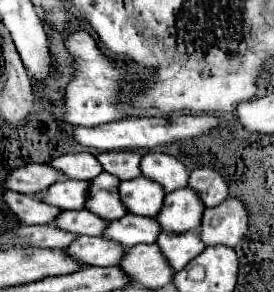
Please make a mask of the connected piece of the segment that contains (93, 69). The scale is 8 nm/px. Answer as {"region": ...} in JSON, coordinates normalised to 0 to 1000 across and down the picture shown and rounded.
{"region":[[[281,103],[259,116],[237,116],[237,164],[259,185],[259,233],[266,260],[237,308],[237,390],[230,411],[259,432],[361,432],[383,418],[442,411],[456,390],[434,377],[434,329],[442,329],[442,274],[456,267],[456,212],[449,205],[398,205],[376,192],[347,151],[347,137],[310,110]]]}

